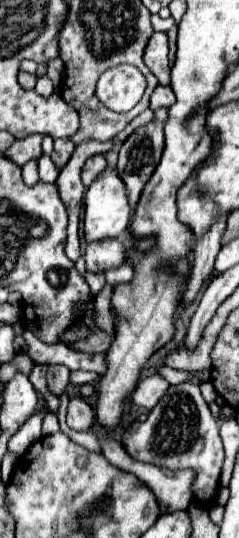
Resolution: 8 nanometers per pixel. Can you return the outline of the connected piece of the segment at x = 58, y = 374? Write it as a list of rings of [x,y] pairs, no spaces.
[[[49,366],[47,370],[47,384],[49,384],[49,390],[59,396],[67,384],[69,384],[69,368],[67,366]]]

